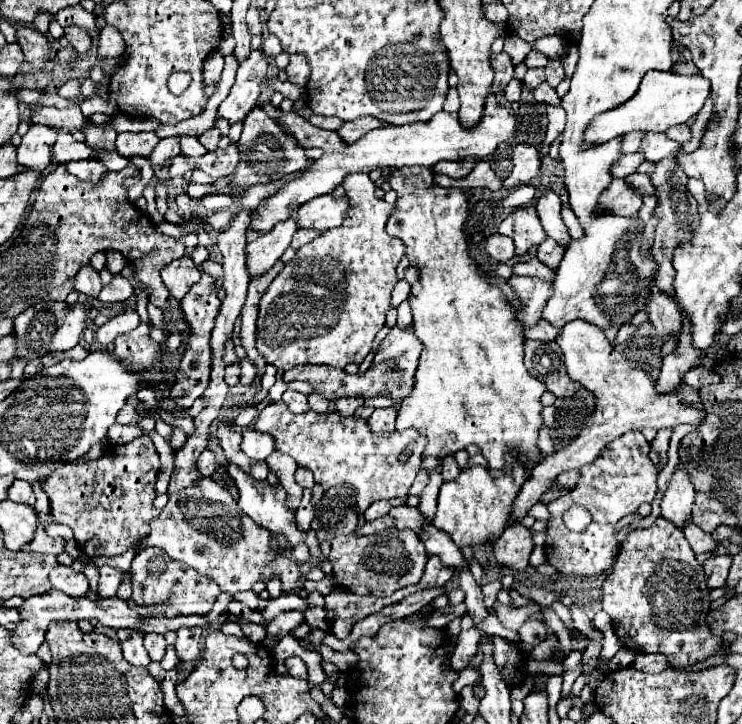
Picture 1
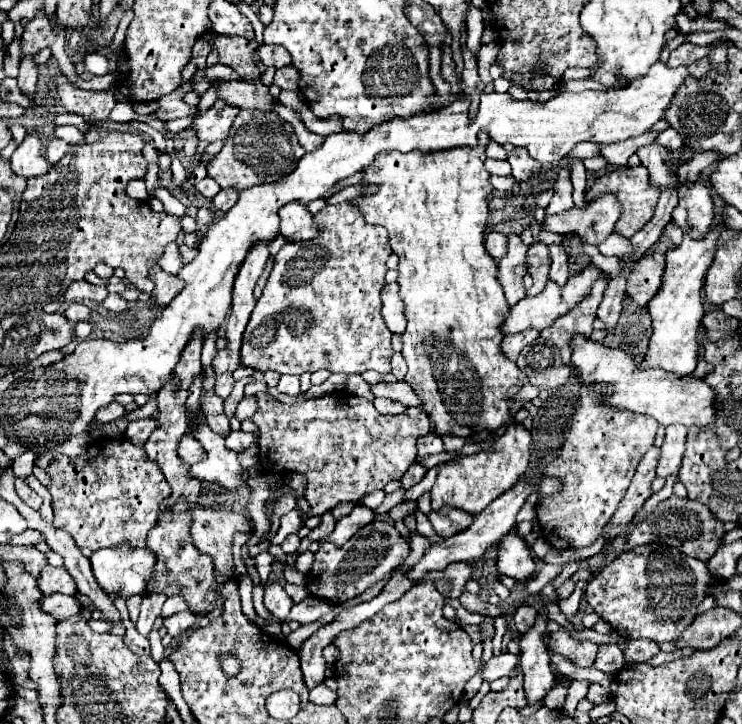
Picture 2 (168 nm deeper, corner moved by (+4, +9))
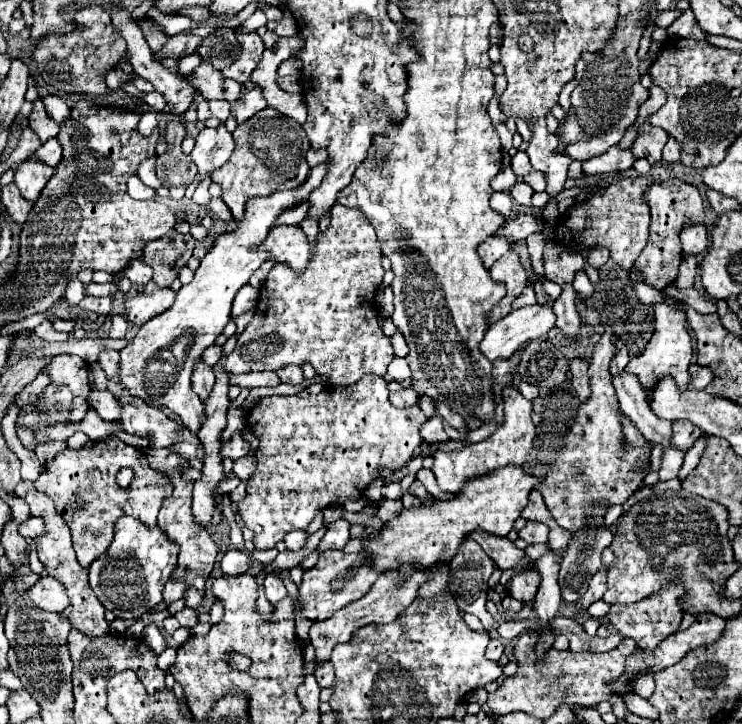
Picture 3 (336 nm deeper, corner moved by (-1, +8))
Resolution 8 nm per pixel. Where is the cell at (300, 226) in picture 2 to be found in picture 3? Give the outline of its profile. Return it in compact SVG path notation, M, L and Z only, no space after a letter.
M274 225L258 249L270 251L272 259L286 261L300 273L310 261L310 243L300 225Z

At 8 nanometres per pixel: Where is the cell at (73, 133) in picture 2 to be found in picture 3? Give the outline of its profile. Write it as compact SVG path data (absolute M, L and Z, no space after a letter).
M48 95L48 97L44 99L44 105L46 105L46 113L50 113L50 117L52 117L58 125L64 125L64 123L70 119L70 107L66 105L64 99L54 97L54 95Z

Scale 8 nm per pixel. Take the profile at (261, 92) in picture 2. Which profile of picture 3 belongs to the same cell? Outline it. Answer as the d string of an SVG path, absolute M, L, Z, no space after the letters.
M204 63L192 71L194 87L206 97L206 99L224 99L224 77L220 71L216 71L212 65Z

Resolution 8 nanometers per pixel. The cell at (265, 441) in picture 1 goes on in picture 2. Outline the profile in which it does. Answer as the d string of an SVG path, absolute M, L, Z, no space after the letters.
M231 432L227 438L225 438L225 448L229 450L235 450L235 452L243 452L245 448L249 448L253 444L255 436L253 434L247 434L247 432Z

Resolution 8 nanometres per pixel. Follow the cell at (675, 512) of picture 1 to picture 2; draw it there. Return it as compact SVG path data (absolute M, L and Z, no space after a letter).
M667 426L665 442L661 446L661 456L659 456L657 476L667 478L681 468L681 458L685 452L685 436L687 436L685 426Z

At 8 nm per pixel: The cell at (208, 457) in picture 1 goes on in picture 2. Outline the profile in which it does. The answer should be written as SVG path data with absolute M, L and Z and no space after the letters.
M183 436L179 440L179 446L177 446L177 452L179 452L179 458L185 462L185 464L195 464L195 462L201 462L205 460L205 450L201 448L201 444L197 444L197 440L193 440L191 436Z

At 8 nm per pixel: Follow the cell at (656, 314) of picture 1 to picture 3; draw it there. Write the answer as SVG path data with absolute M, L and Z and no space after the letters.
M668 179L668 181L660 181L654 183L648 191L646 191L646 201L650 205L650 215L652 215L652 225L650 225L650 239L646 249L642 249L642 253L638 255L638 259L634 261L630 273L638 273L644 277L644 281L654 287L654 289L664 289L668 287L674 277L678 273L678 265L682 259L682 247L680 247L680 229L686 217L704 219L704 211L702 211L702 197L698 193L698 189L694 185L688 185L680 179Z

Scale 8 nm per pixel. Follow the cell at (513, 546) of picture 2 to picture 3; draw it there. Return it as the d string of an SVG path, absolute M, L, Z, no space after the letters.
M522 569L522 571L516 571L514 577L506 583L506 589L510 591L510 597L522 601L522 603L528 603L536 597L536 591L538 591L538 571L534 569Z

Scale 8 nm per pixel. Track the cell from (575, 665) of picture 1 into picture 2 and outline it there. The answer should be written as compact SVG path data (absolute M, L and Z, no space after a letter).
M561 678L557 680L555 688L545 696L545 706L547 708L563 708L565 704L565 696L567 696L567 688L569 688L569 680L567 678Z

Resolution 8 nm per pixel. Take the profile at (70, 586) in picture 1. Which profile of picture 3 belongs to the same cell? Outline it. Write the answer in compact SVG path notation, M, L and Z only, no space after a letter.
M40 577L30 589L30 599L36 607L44 609L44 611L58 611L62 613L68 605L68 593L66 589L62 589L62 583L54 581L54 577Z

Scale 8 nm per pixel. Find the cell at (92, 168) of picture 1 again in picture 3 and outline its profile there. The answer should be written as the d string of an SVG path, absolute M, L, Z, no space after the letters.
M54 137L52 141L42 143L42 147L40 147L34 155L36 155L40 161L44 161L44 163L56 167L56 165L60 163L60 157L62 157L62 145L60 145L58 139Z

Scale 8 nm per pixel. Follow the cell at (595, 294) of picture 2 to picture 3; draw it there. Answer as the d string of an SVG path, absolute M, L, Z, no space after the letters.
M582 357L570 359L570 373L572 373L572 385L574 385L576 393L580 395L580 399L584 401L590 395L590 389L588 389L588 359L582 359Z

